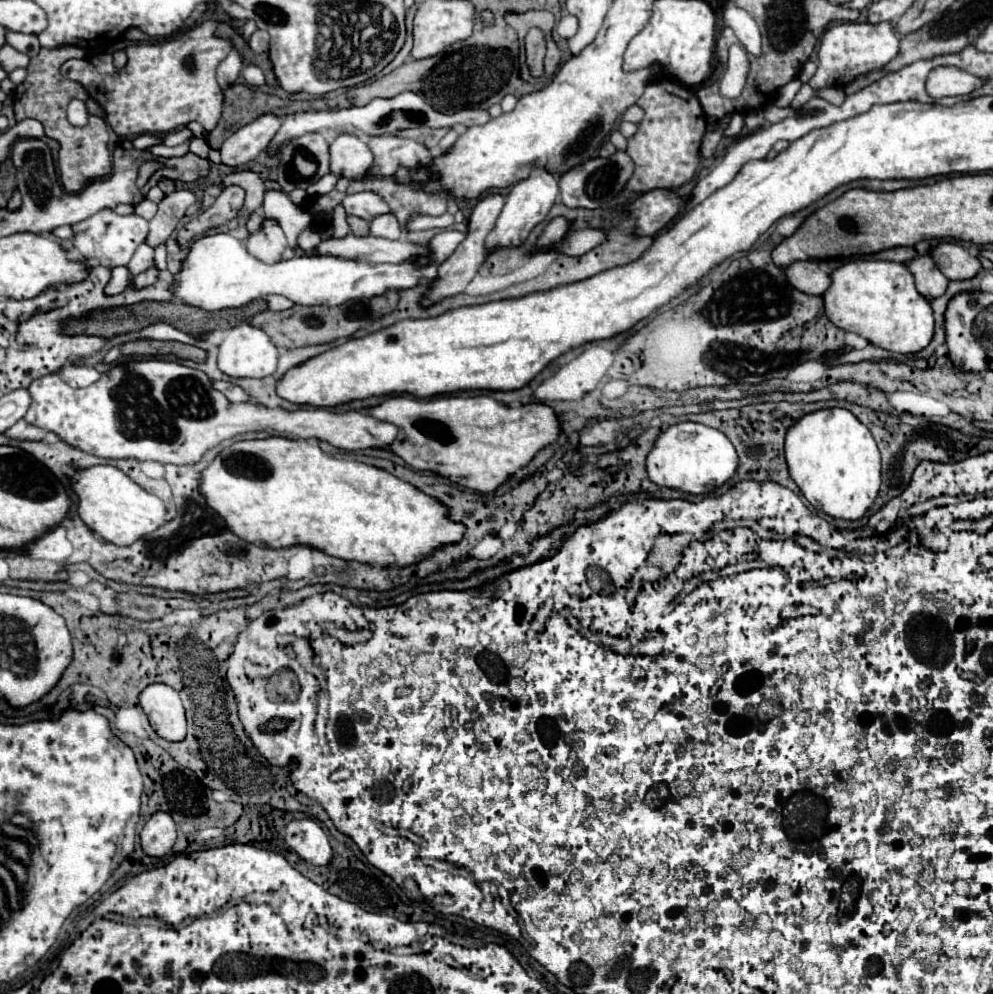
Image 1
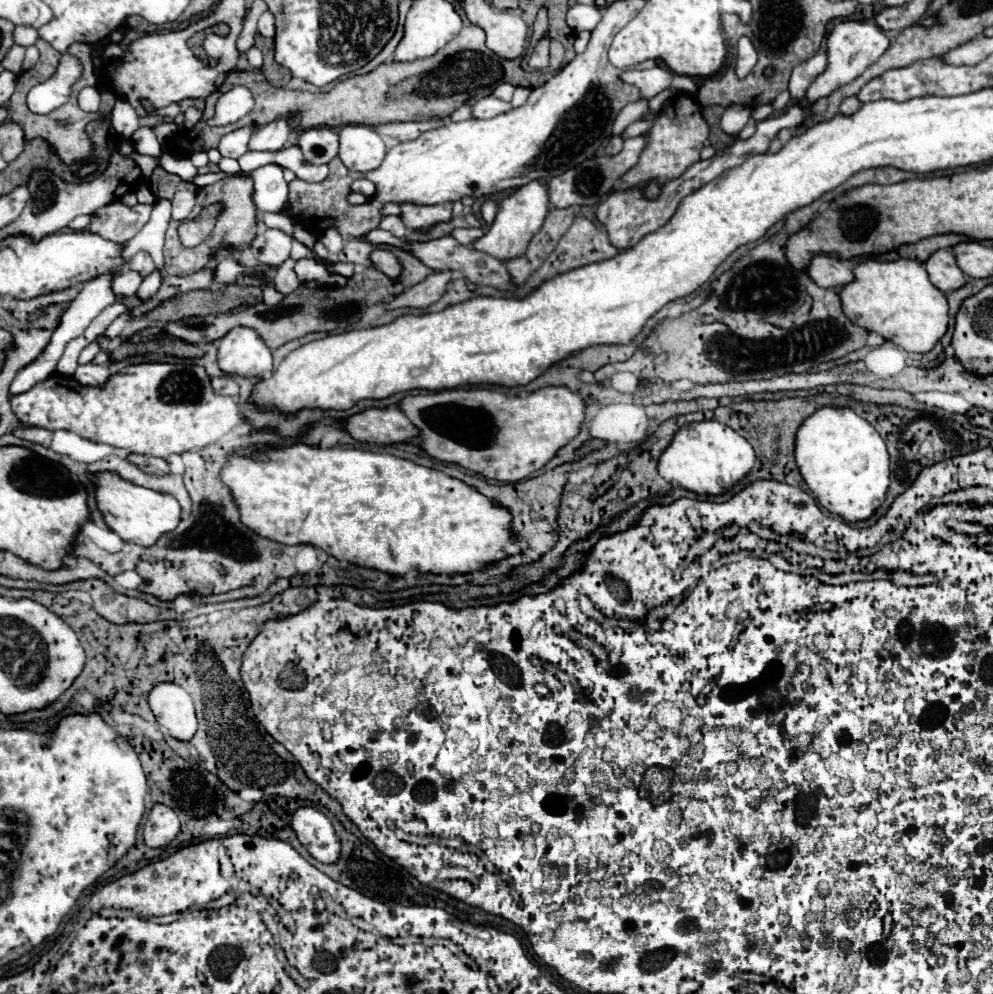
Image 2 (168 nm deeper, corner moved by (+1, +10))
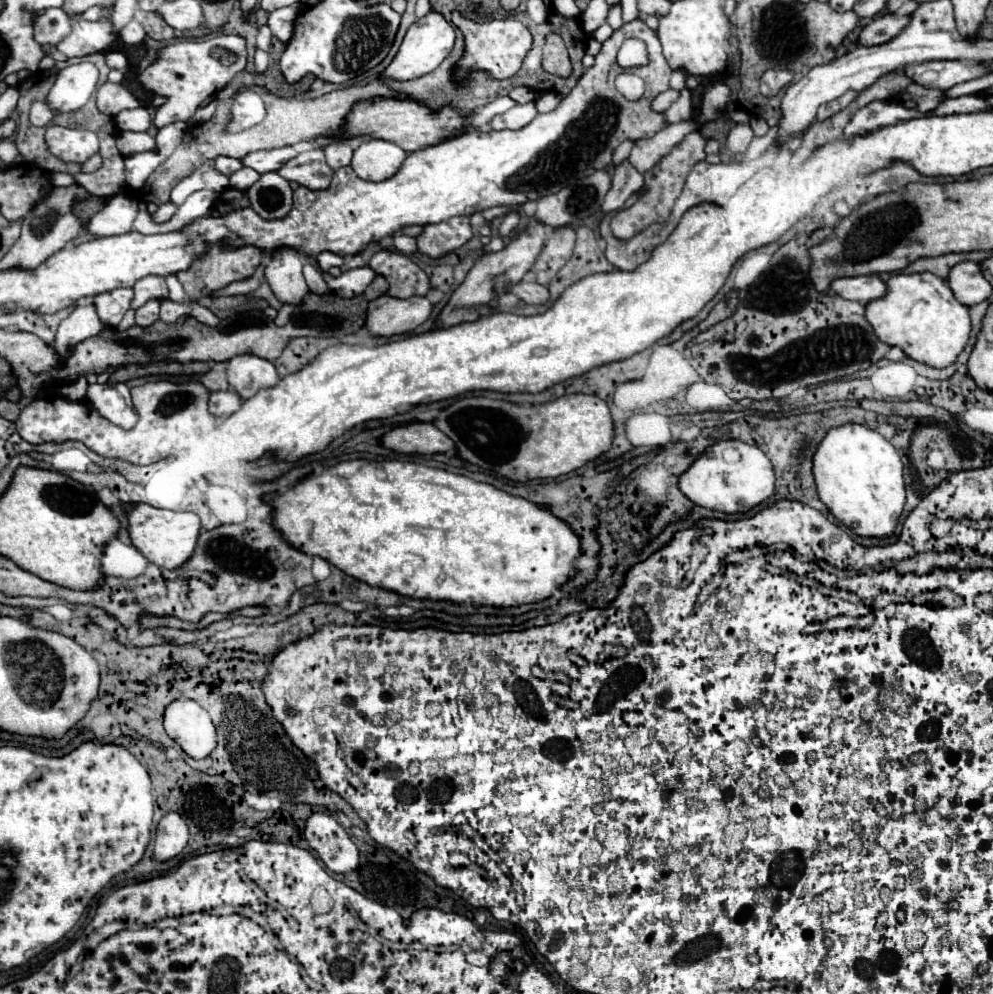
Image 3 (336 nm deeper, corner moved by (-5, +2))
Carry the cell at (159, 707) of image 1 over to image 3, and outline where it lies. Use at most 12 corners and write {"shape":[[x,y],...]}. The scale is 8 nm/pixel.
{"shape":[[190,699],[164,711],[166,733],[194,759],[216,745],[210,715]]}

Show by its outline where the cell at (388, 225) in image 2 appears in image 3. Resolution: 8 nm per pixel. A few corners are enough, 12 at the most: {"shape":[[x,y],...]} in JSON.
{"shape":[[396,233],[394,247],[404,255],[418,249],[416,239]]}

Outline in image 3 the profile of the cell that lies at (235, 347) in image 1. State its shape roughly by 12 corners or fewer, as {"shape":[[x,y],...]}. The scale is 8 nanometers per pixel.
{"shape":[[252,353],[226,363],[242,399],[280,381],[274,363]]}

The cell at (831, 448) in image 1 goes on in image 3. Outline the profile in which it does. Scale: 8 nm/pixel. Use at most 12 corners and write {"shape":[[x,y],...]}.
{"shape":[[846,423],[818,443],[820,501],[858,537],[906,503],[898,451]]}

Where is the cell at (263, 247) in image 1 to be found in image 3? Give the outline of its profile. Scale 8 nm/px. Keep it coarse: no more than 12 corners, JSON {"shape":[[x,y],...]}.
{"shape":[[292,247],[272,251],[264,271],[278,301],[300,305],[308,293],[306,257]]}

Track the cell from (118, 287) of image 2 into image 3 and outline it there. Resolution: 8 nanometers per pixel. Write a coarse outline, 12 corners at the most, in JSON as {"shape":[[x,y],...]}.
{"shape":[[114,289],[92,299],[104,327],[116,327],[130,309],[132,289]]}

